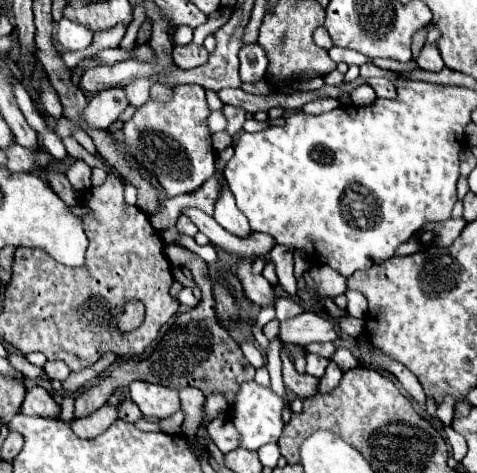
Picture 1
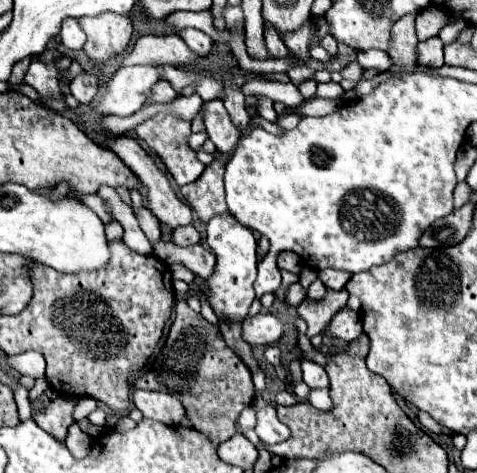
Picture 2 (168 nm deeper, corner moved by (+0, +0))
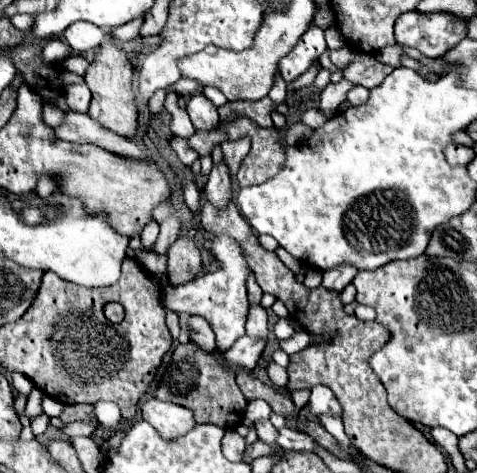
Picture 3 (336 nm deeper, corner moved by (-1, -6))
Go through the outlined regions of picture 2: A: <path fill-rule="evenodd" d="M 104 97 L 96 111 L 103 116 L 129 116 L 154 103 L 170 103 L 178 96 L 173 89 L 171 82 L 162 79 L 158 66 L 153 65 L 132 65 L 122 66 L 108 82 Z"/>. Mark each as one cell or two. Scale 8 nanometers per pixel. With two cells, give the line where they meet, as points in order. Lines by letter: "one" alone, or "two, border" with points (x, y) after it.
A: two, border (161, 79), (152, 87), (150, 96), (144, 105)

